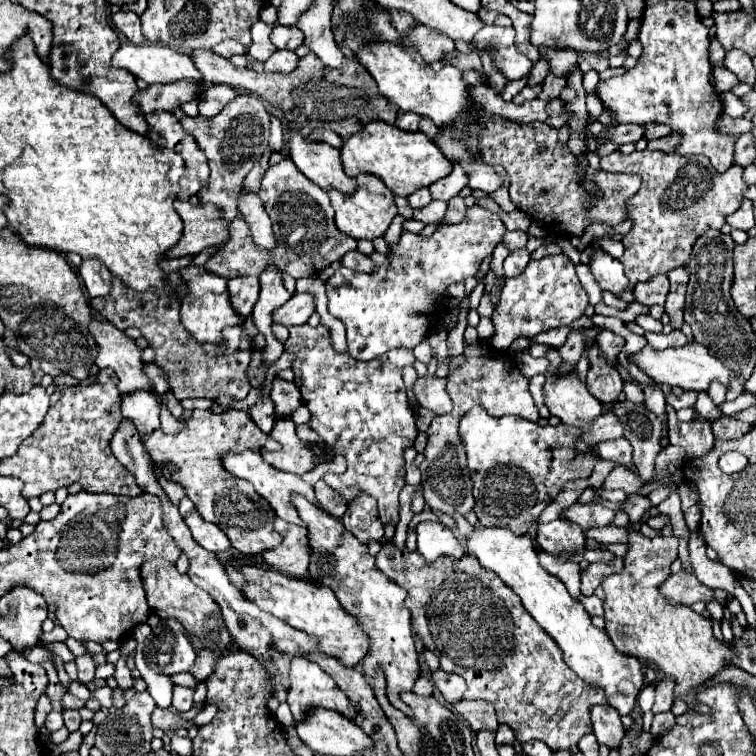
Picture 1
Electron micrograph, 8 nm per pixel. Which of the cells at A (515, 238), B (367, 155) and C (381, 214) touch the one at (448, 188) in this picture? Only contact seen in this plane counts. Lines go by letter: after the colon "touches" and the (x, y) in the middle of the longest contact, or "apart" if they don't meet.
A: apart
B: touches (444, 177)
C: apart

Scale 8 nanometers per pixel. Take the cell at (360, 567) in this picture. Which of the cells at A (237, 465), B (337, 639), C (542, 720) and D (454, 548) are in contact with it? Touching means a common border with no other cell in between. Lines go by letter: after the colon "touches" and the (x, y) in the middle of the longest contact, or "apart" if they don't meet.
A: touches (297, 508)
B: touches (347, 613)
C: touches (402, 588)
D: apart

